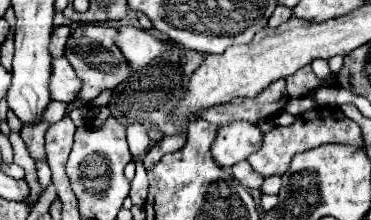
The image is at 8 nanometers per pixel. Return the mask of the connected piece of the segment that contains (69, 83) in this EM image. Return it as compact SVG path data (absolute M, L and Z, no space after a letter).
M66 58L54 60L54 76L50 78L50 94L52 100L74 104L78 100L82 88L82 80L76 76L74 68L70 68L70 62Z

